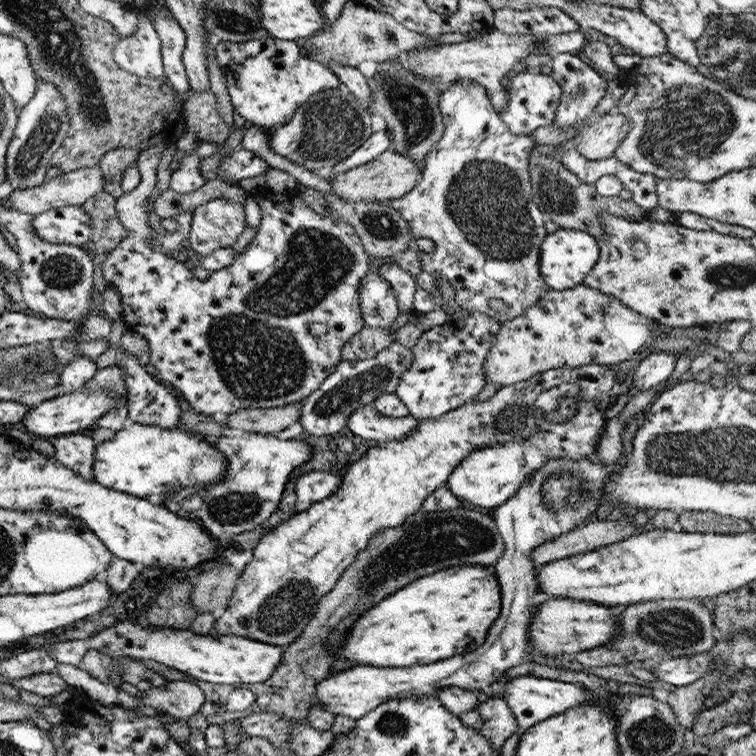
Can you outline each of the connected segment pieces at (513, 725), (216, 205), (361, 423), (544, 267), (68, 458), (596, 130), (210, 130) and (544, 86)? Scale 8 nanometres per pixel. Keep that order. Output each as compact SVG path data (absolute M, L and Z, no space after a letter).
M496 694L482 697L480 704L476 707L484 724L476 729L481 732L500 752L501 746L516 732L518 722L512 714L510 706Z
M217 198L192 210L192 229L185 245L183 255L192 264L212 254L216 249L233 247L246 229L246 213L244 206L234 201Z
M372 405L354 409L345 424L345 432L365 438L368 442L387 443L407 437L422 420L410 414L396 418L380 414Z
M559 229L554 234L547 234L541 244L539 269L549 288L563 291L582 284L584 278L597 263L600 254L597 243L596 238L586 231Z
M81 433L61 435L53 442L55 447L53 457L74 473L95 482L93 478L95 445L92 437Z
M616 111L592 121L577 138L576 150L588 161L610 160L630 131L630 121Z
M189 86L188 98L183 110L186 131L196 135L198 140L224 145L229 137L230 128L218 114L216 108L217 98L210 91L194 93L194 88Z
M527 70L513 76L508 85L502 86L508 105L498 116L512 135L530 136L534 130L554 124L555 113L562 95L562 88L550 75L544 75L538 70Z

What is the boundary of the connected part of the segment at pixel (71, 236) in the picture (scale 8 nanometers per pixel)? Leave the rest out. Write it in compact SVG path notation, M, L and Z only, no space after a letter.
M83 204L63 206L35 215L32 227L42 241L80 246L92 240L92 221Z

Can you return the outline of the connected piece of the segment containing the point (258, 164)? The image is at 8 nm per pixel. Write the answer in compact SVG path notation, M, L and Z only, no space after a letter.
M241 149L233 152L229 157L223 157L217 169L219 178L223 181L237 181L238 183L245 178L264 175L268 171L268 164L254 154L254 152Z

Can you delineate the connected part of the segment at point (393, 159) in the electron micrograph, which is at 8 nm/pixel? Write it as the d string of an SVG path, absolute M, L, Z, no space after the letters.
M389 149L371 162L334 175L329 183L334 191L333 194L346 202L393 201L410 192L418 184L423 172L424 166L416 165L414 159L408 159L408 155Z

